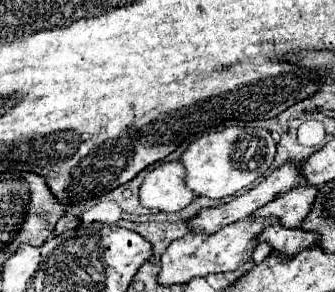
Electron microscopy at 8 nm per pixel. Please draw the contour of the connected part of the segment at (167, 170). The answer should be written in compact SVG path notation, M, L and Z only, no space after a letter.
M165 162L145 176L139 198L141 206L149 210L179 212L193 202L195 194L185 184L185 166L181 162Z

